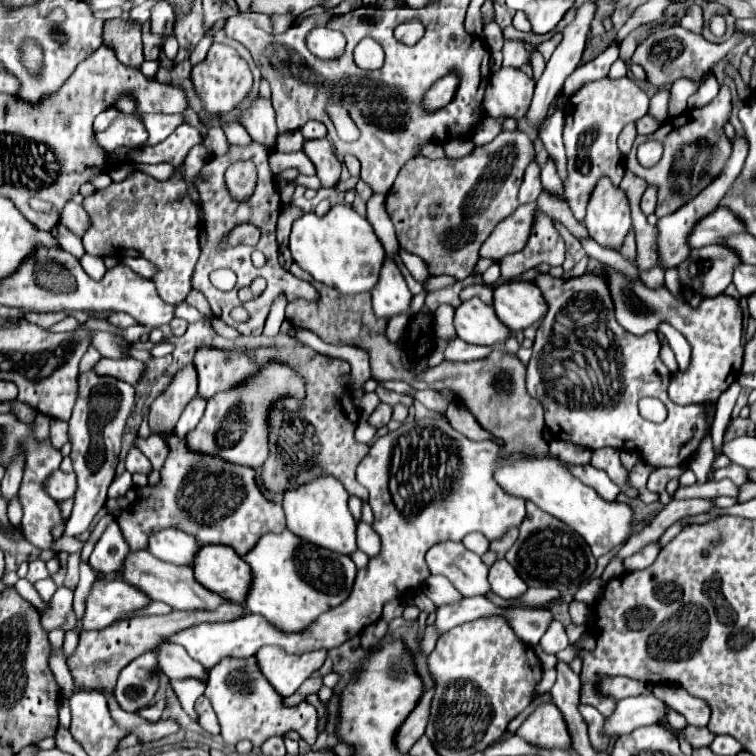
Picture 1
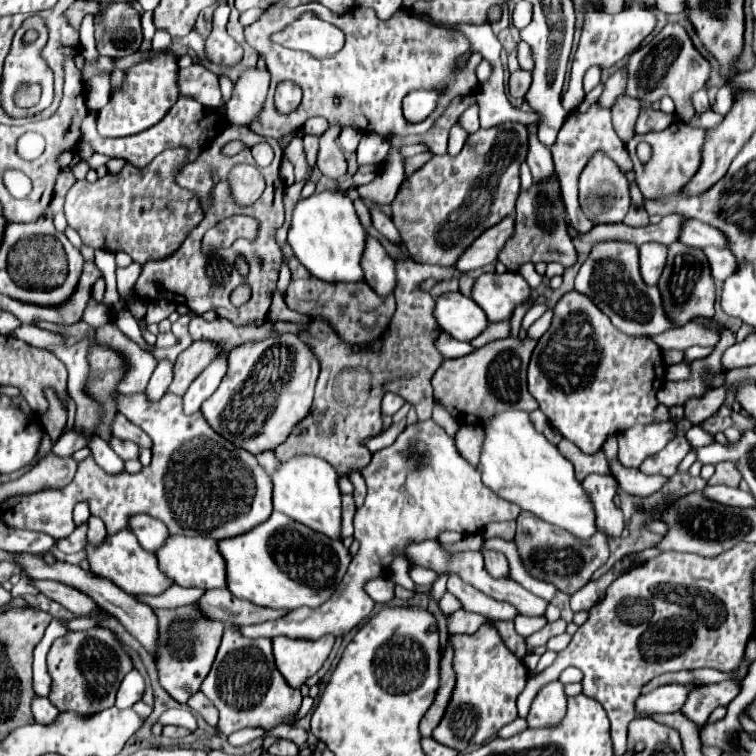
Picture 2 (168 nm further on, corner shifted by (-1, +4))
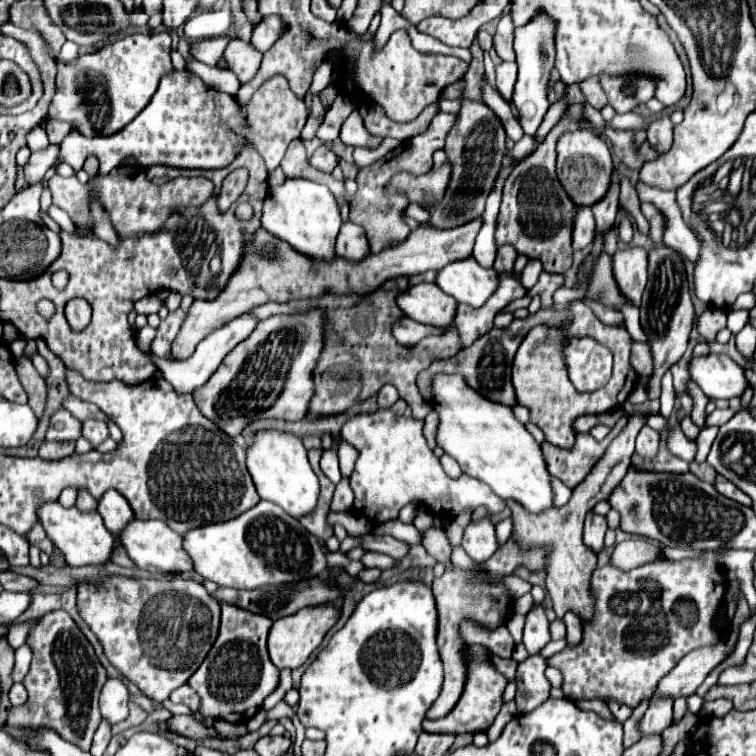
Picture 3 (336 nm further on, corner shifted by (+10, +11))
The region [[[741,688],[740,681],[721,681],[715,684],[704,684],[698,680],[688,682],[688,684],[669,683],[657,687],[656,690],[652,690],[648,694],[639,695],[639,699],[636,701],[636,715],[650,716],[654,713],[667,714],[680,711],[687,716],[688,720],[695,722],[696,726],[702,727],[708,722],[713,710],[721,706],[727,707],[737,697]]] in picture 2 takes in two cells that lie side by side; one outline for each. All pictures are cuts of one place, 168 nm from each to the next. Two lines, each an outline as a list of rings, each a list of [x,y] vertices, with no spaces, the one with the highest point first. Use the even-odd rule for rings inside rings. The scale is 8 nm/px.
[[[698,680],[688,682],[688,684],[669,683],[657,687],[648,694],[639,695],[639,699],[636,701],[636,715],[650,716],[654,713],[667,714],[681,711],[688,693],[702,685],[704,682]]]
[[[721,681],[695,687],[688,693],[680,712],[687,716],[688,720],[695,722],[696,726],[702,727],[708,722],[713,710],[721,706],[727,707],[737,697],[741,688],[740,681]]]

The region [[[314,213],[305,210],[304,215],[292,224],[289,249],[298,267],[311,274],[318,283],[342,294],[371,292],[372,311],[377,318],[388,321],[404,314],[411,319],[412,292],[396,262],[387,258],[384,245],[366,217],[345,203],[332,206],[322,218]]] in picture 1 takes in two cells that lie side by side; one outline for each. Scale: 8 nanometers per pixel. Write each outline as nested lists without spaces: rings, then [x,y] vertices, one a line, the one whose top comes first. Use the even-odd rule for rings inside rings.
[[[338,203],[324,216],[319,217],[313,210],[294,220],[289,238],[292,258],[299,268],[308,272],[318,283],[334,288],[340,293],[359,294],[374,290],[383,261],[386,261],[384,245],[376,236],[374,228],[364,216],[350,204]]]
[[[394,260],[383,261],[378,284],[371,290],[371,303],[374,316],[387,321],[404,314],[411,319],[412,292],[406,284],[402,272]]]

